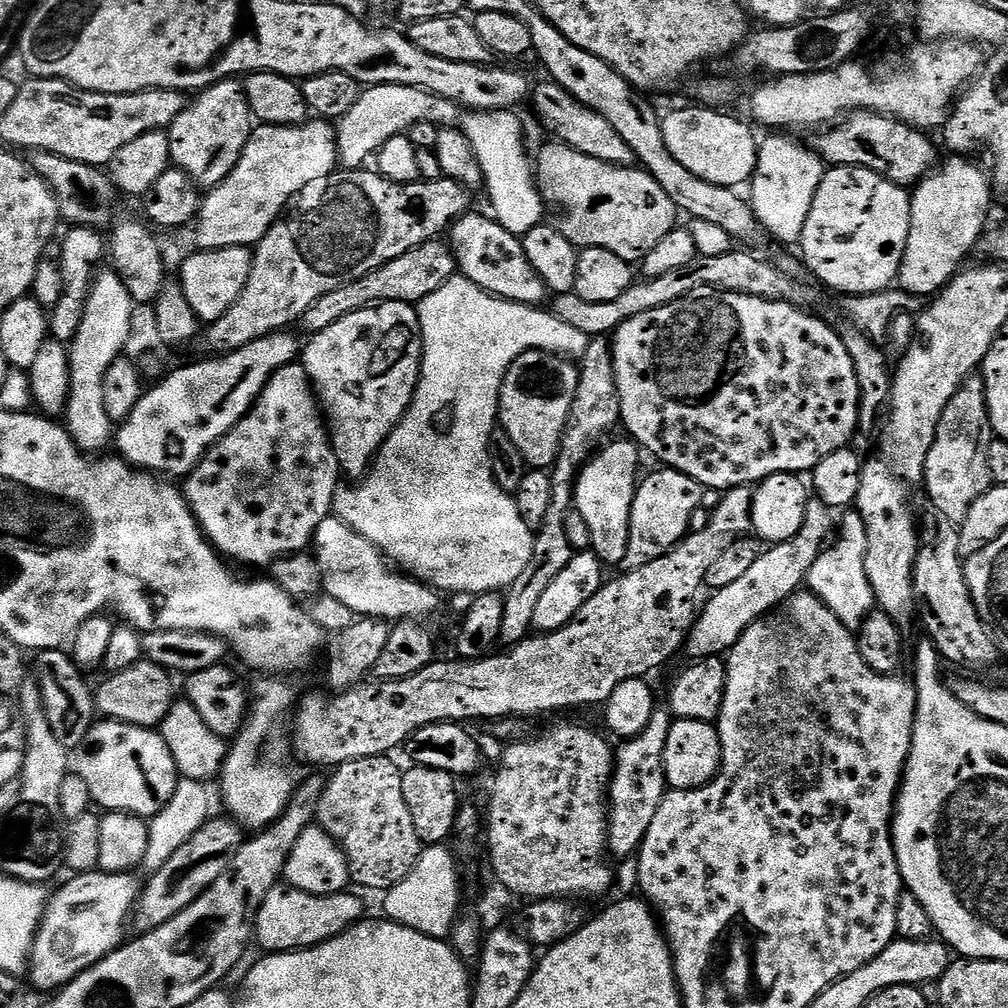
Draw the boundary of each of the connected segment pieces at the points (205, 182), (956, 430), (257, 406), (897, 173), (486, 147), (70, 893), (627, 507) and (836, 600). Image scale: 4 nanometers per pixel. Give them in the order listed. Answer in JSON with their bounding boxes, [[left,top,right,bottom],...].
[[166,78,254,190],[922,374,994,526],[182,362,342,566],[814,110,938,186],[459,110,546,237],[30,872,141,994],[574,439,641,566],[806,510,878,634]]

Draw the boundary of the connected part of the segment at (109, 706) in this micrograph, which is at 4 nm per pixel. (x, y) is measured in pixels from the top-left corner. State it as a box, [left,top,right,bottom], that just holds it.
[94,659,174,729]

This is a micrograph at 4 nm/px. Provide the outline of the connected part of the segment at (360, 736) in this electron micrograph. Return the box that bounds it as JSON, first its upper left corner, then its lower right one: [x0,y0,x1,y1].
[292,487,753,766]

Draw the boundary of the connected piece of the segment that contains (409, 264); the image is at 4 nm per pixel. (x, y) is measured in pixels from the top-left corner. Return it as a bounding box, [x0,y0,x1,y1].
[299,238,457,334]

